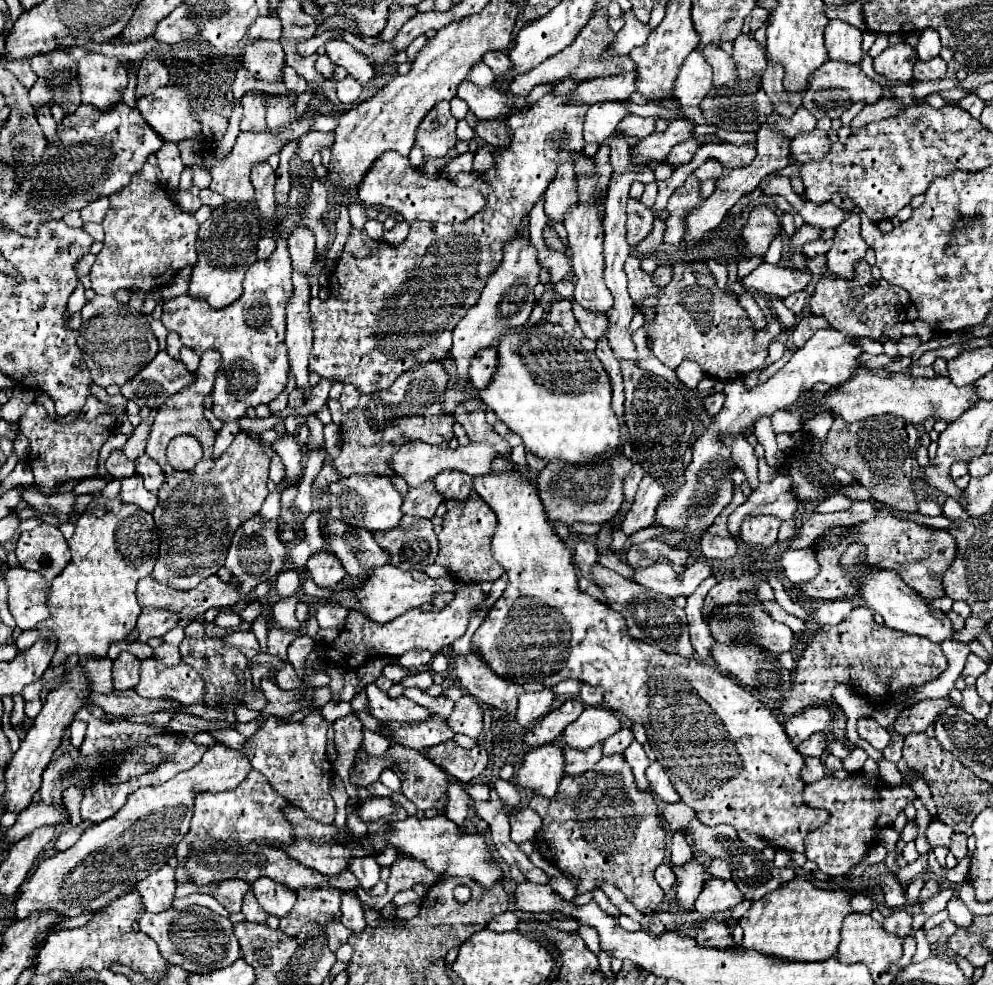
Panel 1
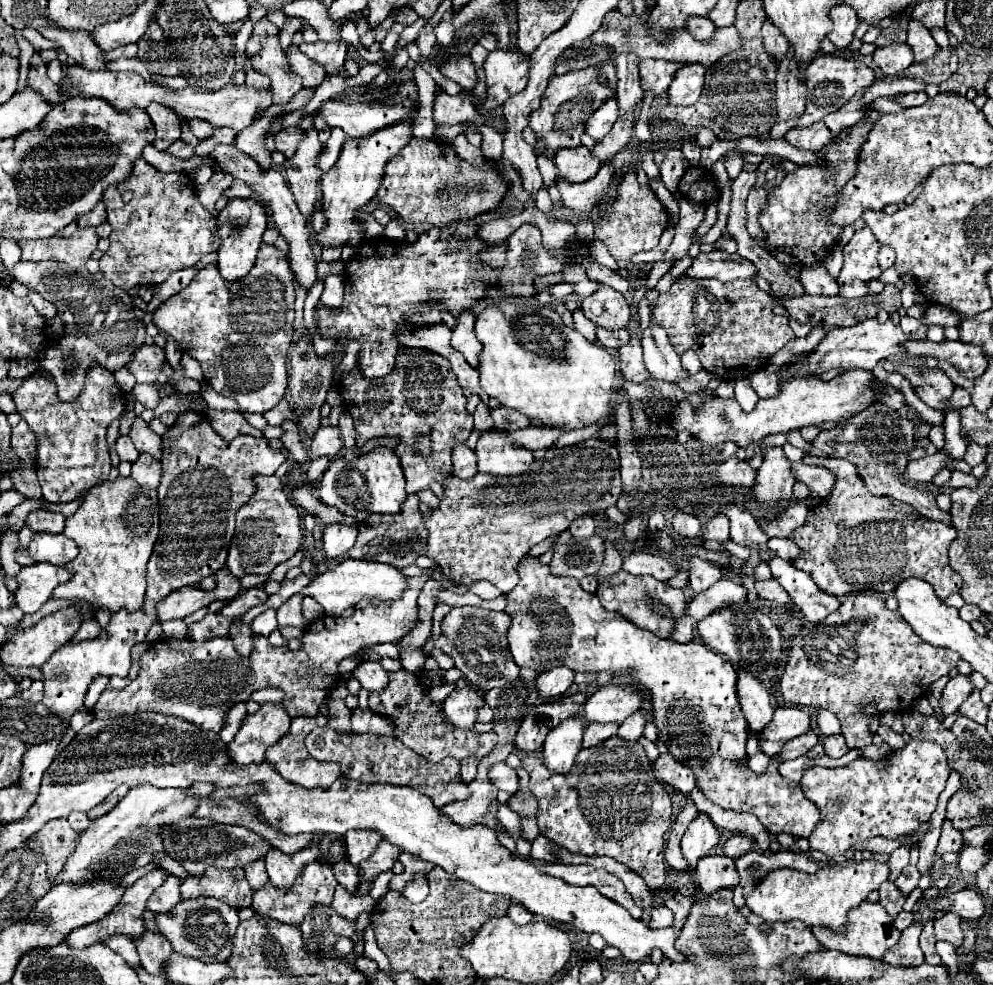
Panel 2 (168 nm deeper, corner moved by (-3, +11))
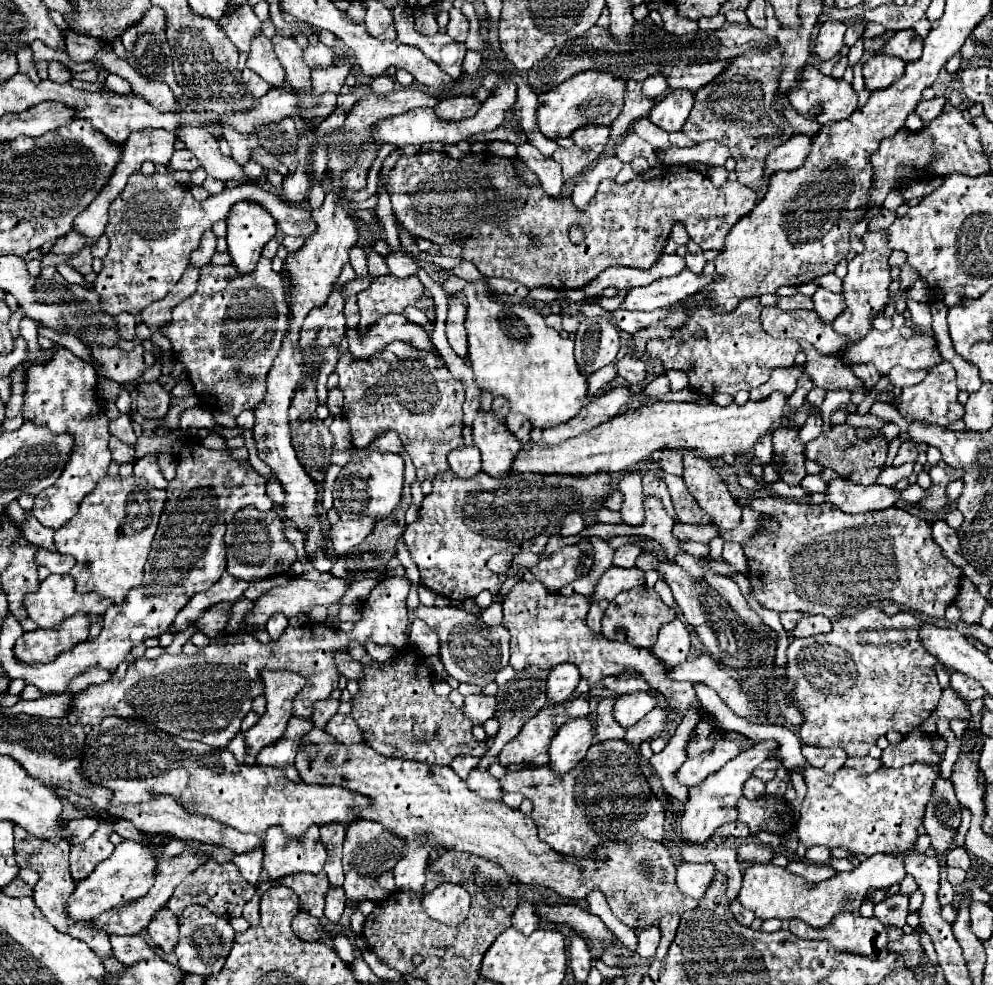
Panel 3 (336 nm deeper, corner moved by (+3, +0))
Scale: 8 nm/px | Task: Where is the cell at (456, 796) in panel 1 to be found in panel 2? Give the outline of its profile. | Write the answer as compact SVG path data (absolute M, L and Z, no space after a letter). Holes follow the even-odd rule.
M465 759L465 761L461 761L461 779L463 779L465 785L469 785L475 779L477 765L479 765L477 759Z

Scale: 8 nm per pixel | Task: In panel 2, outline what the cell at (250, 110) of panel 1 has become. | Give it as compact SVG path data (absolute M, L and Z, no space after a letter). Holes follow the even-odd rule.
M249 69L245 85L247 87L259 87L259 89L263 89L263 87L269 87L269 77L263 75L263 73L259 73L259 71L255 71L255 69Z

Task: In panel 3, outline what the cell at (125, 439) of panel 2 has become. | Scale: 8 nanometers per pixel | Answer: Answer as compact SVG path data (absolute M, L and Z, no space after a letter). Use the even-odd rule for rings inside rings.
M111 438L109 440L109 450L113 454L113 460L117 464L125 464L125 462L131 462L133 460L133 454L135 454L135 448L133 446L125 446L121 440L117 438Z

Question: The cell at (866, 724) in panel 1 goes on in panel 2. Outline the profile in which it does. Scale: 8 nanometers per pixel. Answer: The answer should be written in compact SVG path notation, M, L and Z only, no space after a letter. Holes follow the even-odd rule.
M879 725L877 735L879 735L891 749L903 749L903 747L905 747L903 737L901 737L899 733L895 733L895 731L893 731L891 727L887 727L887 725Z

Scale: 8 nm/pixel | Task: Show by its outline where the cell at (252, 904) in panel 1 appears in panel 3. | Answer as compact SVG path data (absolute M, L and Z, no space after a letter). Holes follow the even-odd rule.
M263 848L249 850L247 854L235 854L235 856L233 856L233 862L239 866L241 874L243 874L251 884L255 884L255 882L259 880L261 860L263 860Z

